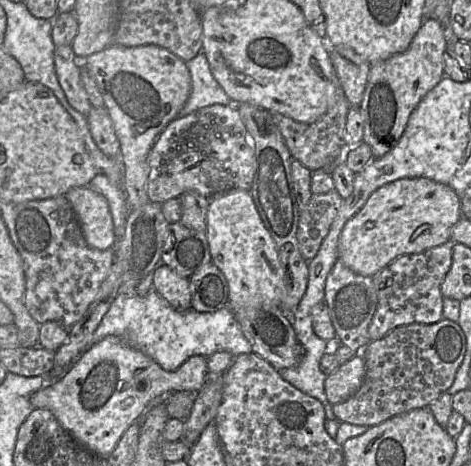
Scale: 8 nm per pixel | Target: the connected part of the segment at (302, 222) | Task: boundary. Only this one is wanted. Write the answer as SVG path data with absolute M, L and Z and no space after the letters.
M335 190L312 194L301 210L297 228L299 251L306 261L317 254L344 199Z

